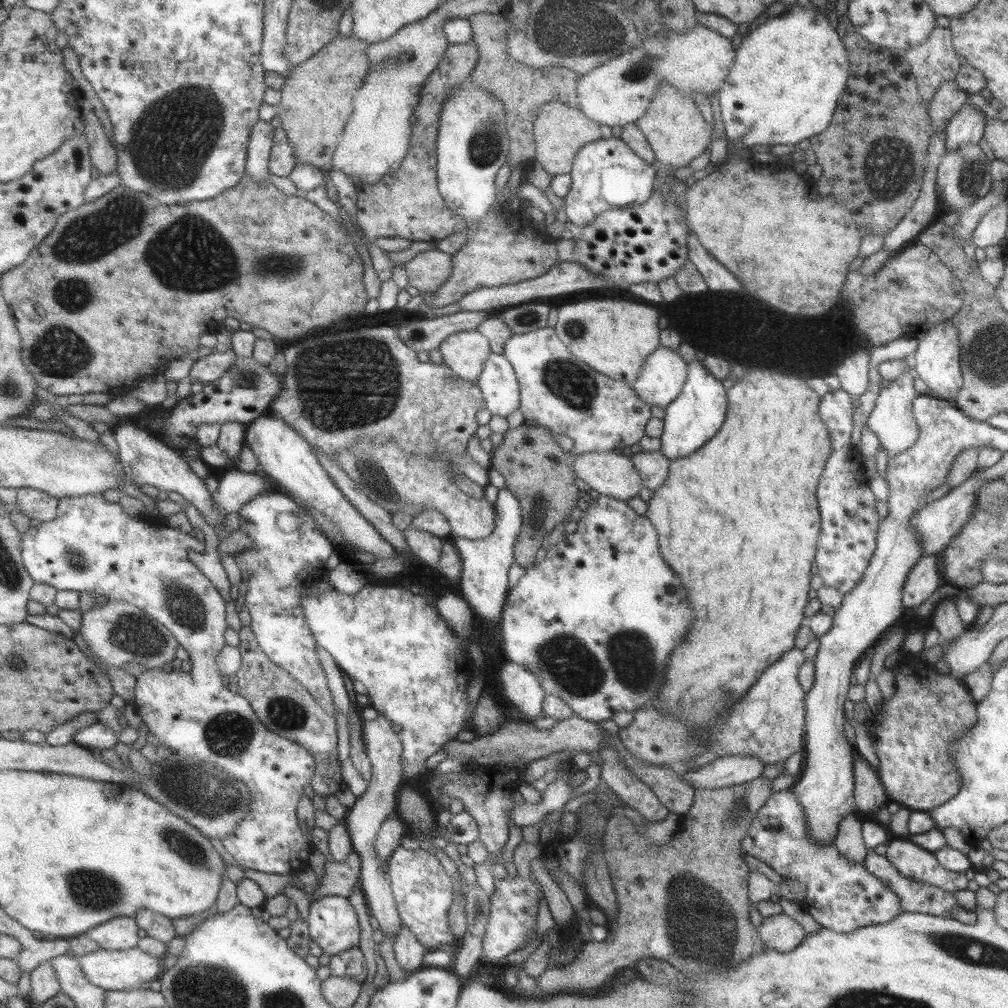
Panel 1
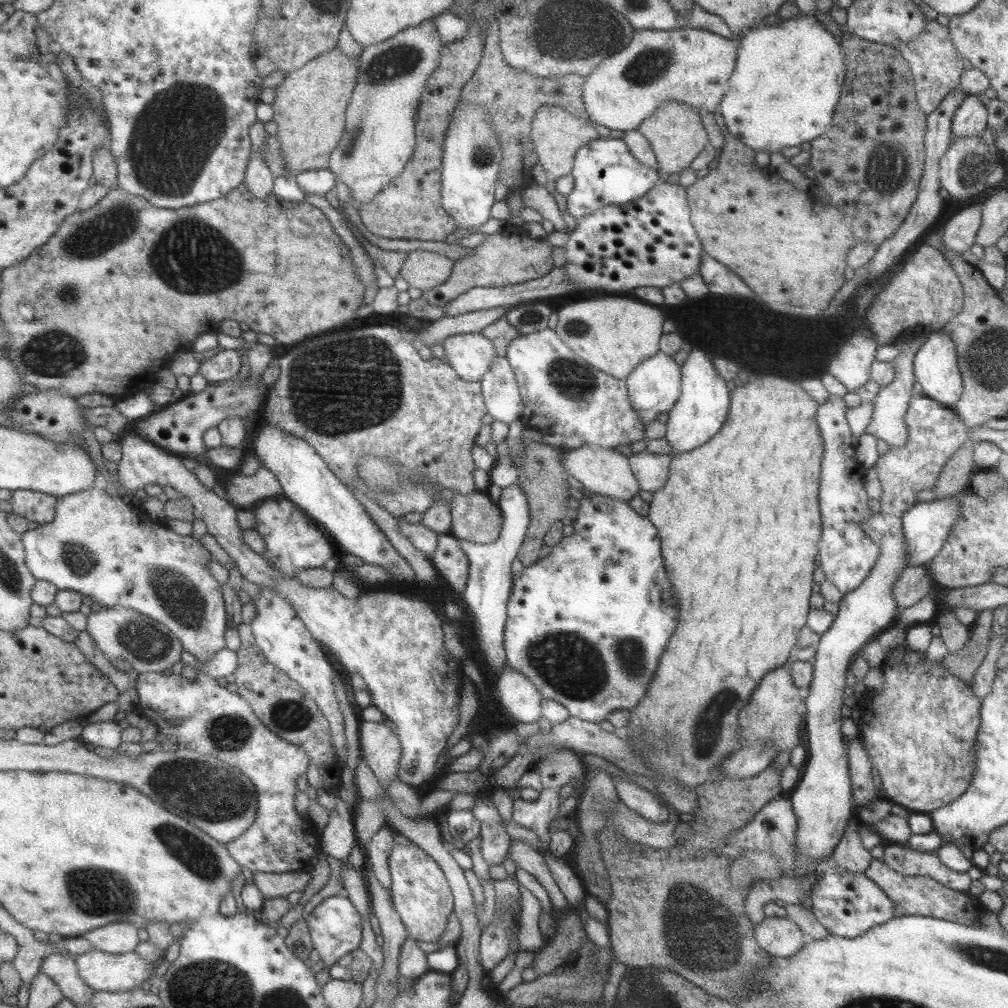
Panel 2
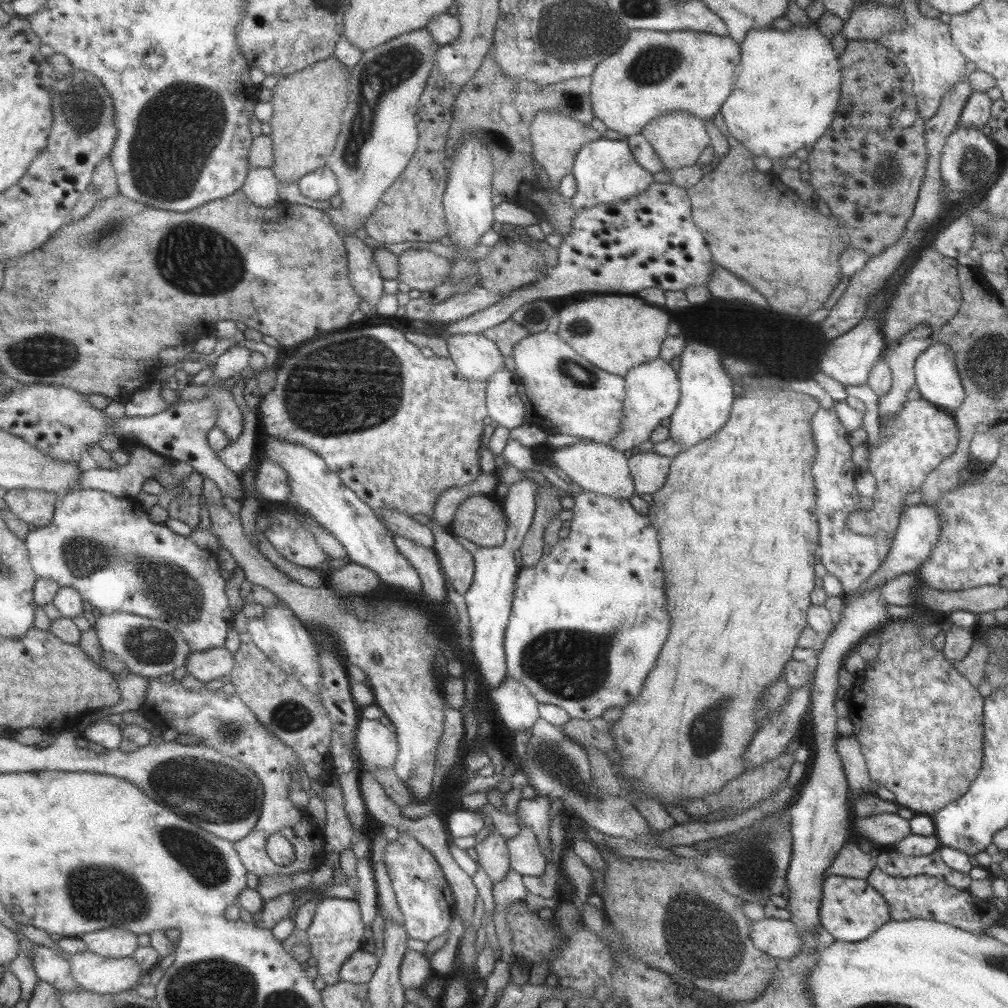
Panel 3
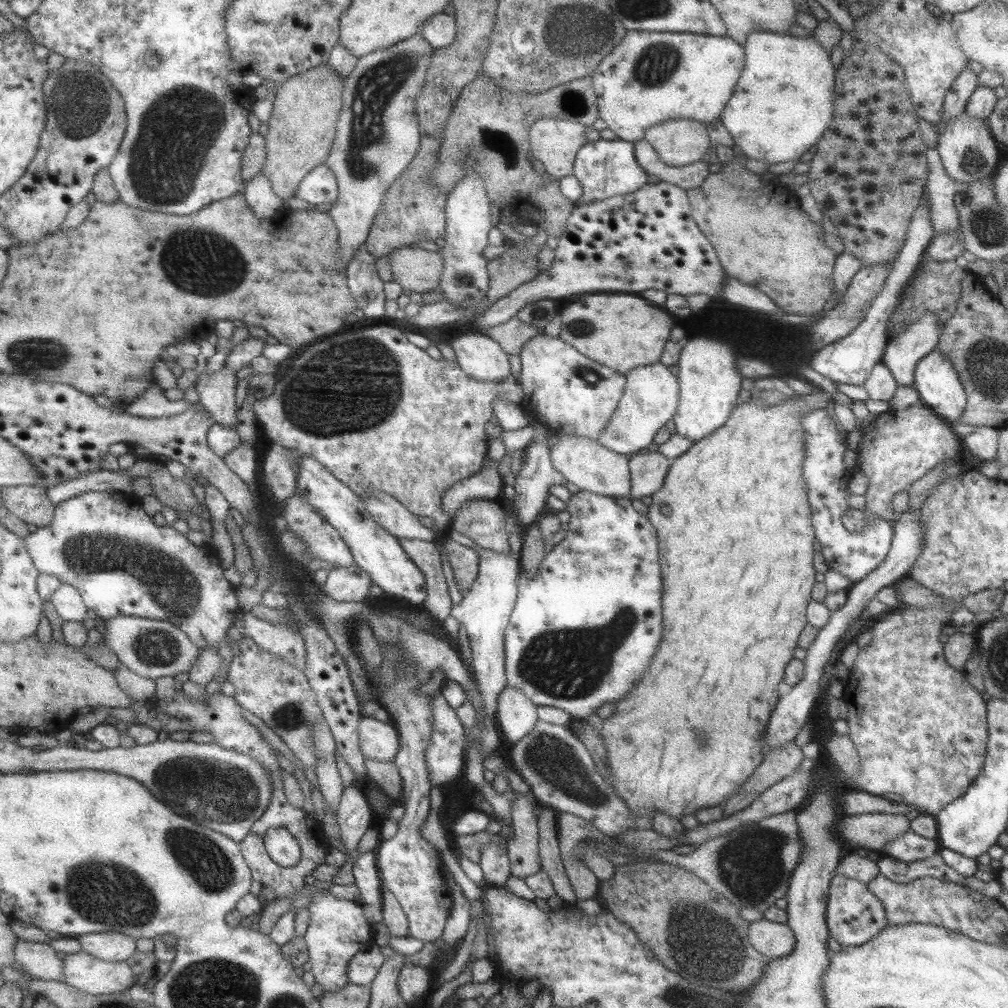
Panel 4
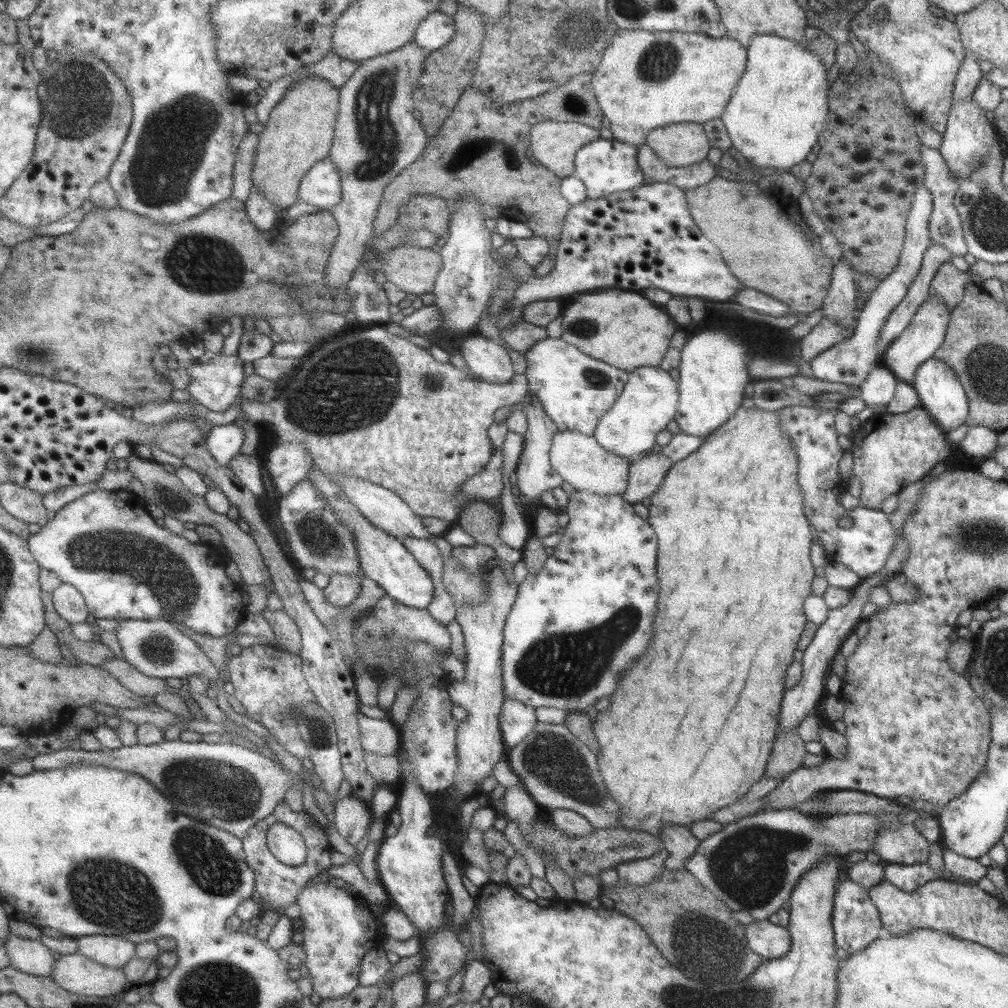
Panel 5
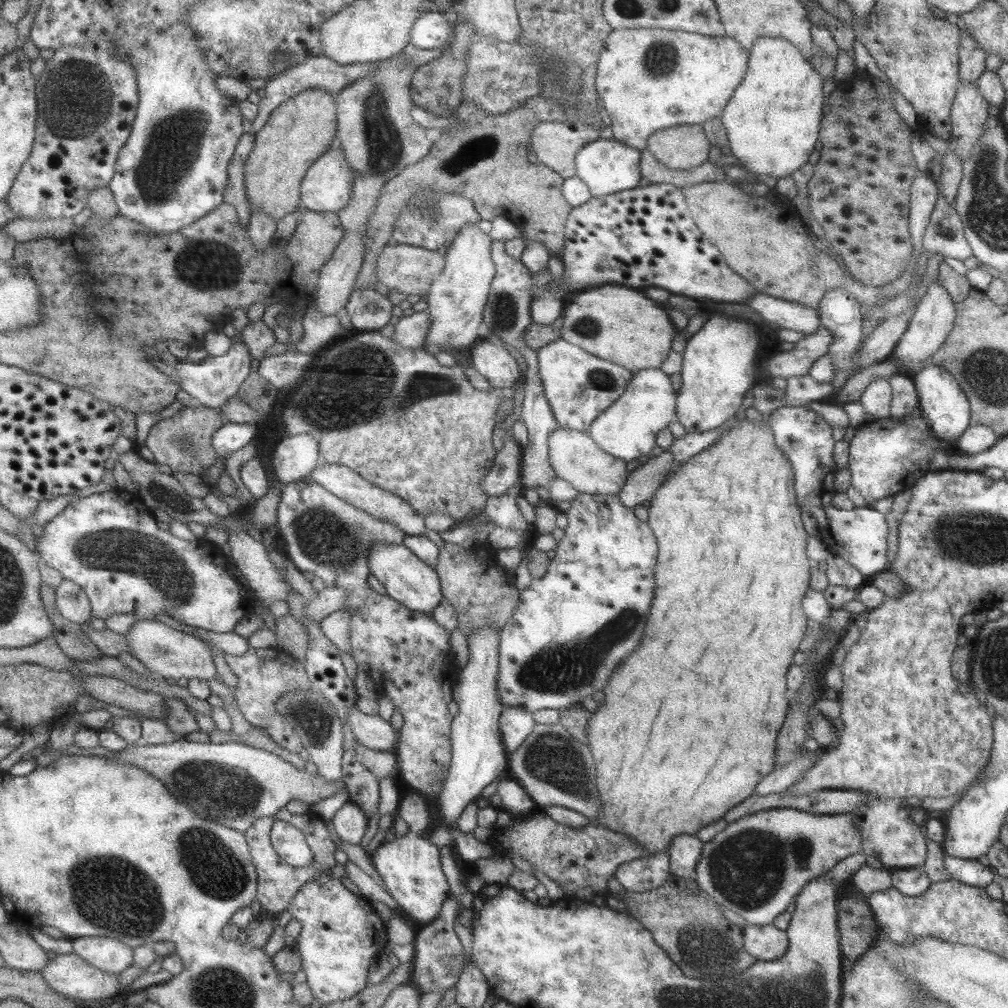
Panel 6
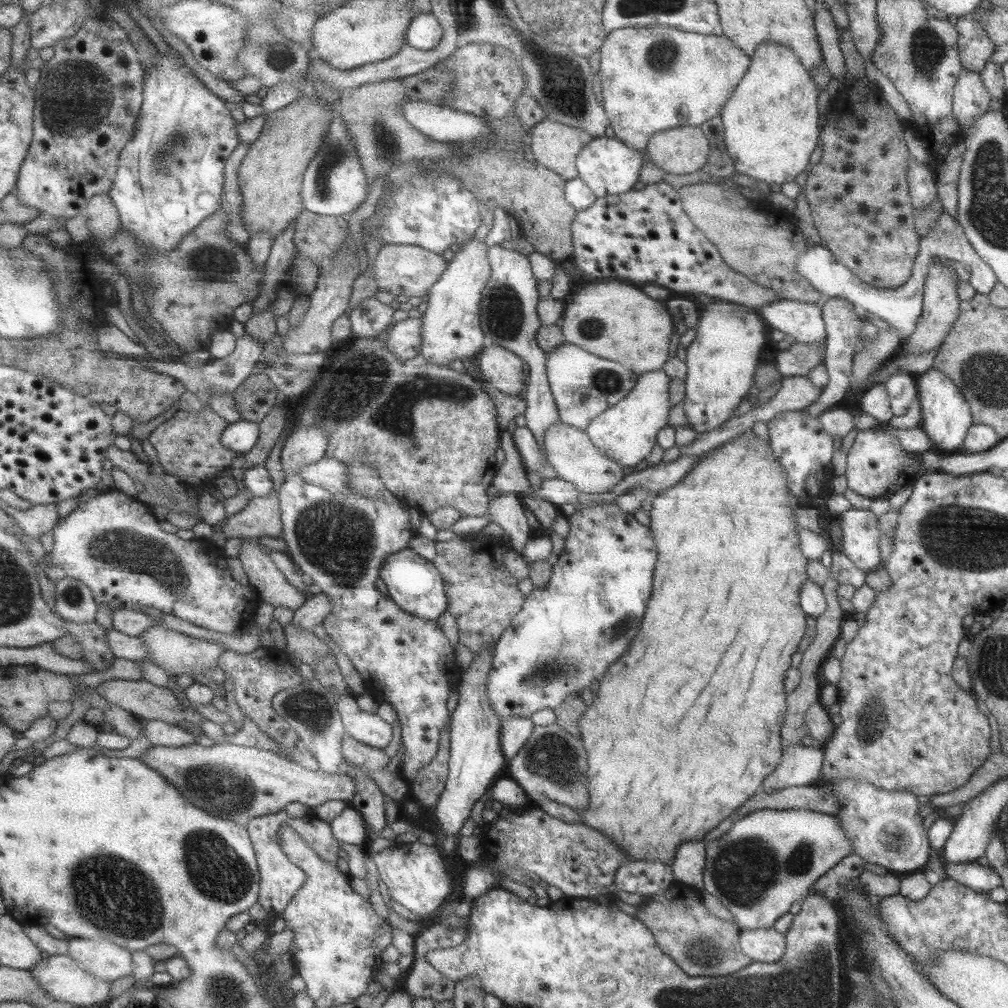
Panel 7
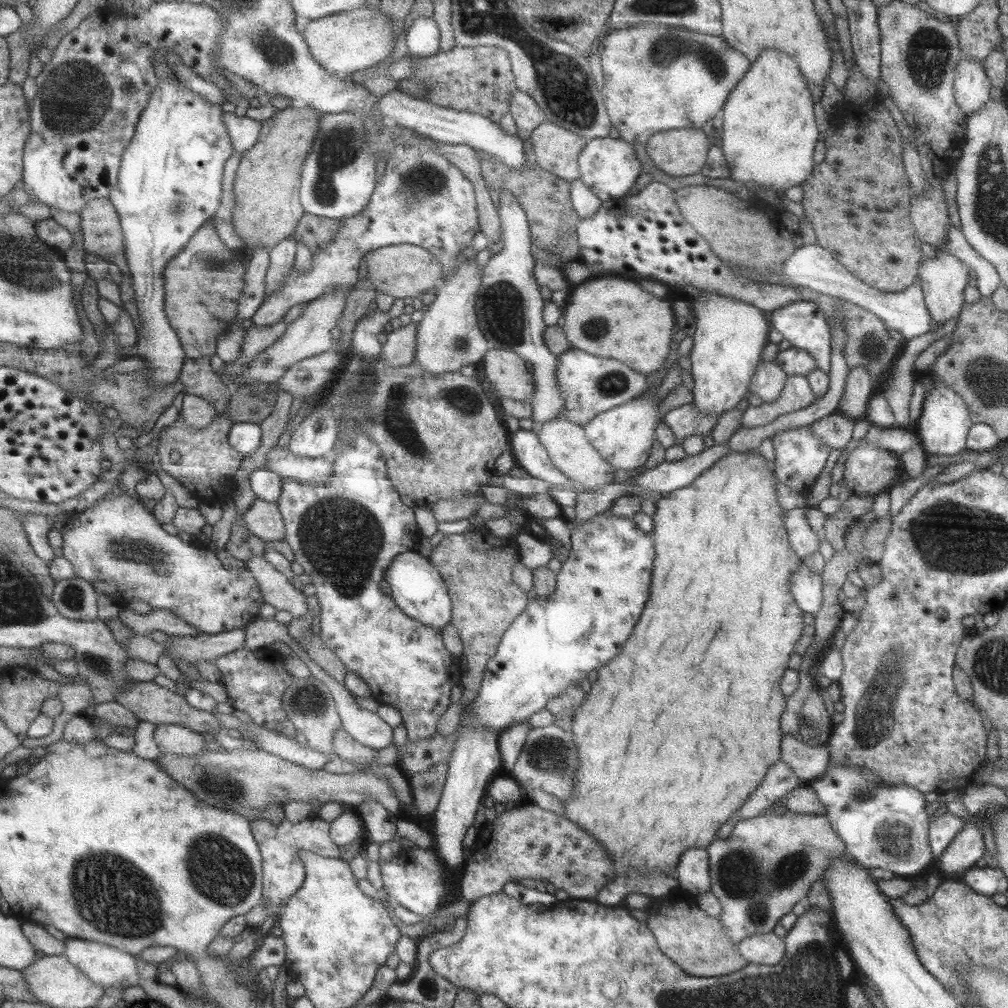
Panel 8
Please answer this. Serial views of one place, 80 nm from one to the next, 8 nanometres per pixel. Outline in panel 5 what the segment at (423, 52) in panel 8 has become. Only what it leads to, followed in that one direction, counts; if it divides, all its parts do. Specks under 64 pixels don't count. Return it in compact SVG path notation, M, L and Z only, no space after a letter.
M436 11L427 15L414 31L415 41L426 52L441 48L453 36L454 20L448 15Z

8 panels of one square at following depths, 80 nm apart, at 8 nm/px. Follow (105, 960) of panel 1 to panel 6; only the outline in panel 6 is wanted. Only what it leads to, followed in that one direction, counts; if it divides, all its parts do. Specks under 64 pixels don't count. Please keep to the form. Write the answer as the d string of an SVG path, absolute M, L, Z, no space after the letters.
M77 953L56 955L41 974L61 994L83 1000L117 997L122 988L119 976L95 968Z

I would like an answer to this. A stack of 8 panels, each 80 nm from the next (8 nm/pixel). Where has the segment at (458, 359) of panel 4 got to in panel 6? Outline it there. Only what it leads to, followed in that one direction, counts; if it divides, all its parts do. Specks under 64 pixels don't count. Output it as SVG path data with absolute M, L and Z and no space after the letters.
M482 338L469 348L471 366L495 388L509 388L521 374L513 356L500 345Z

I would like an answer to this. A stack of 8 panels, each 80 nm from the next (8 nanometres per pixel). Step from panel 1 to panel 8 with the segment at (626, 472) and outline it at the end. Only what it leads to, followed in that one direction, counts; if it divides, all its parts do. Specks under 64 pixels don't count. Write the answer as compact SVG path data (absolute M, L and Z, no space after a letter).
M554 418L533 428L539 442L544 446L553 466L563 476L579 484L586 485L586 488L595 490L598 486L603 486L614 480L617 470L611 466L599 453L590 445L585 436L582 426L569 422L565 418Z

